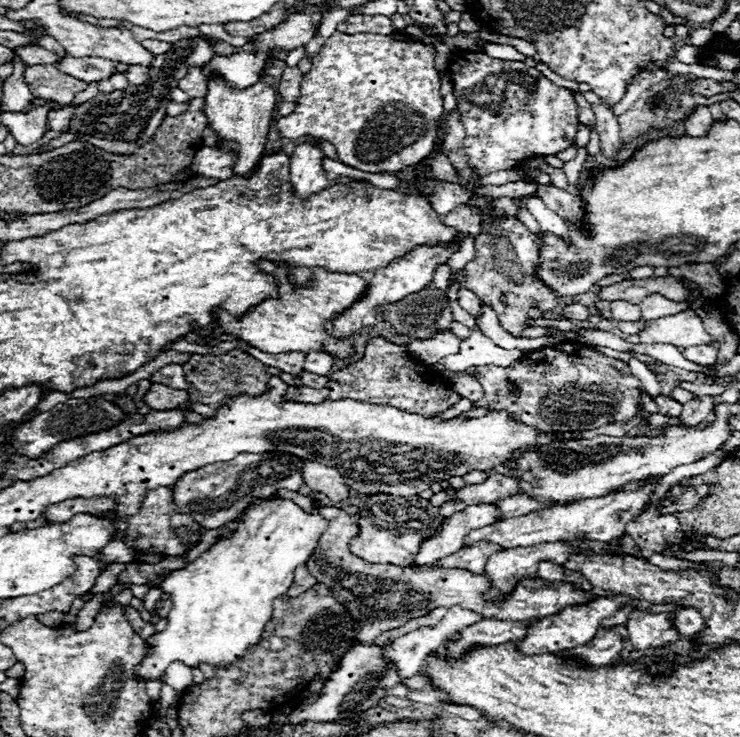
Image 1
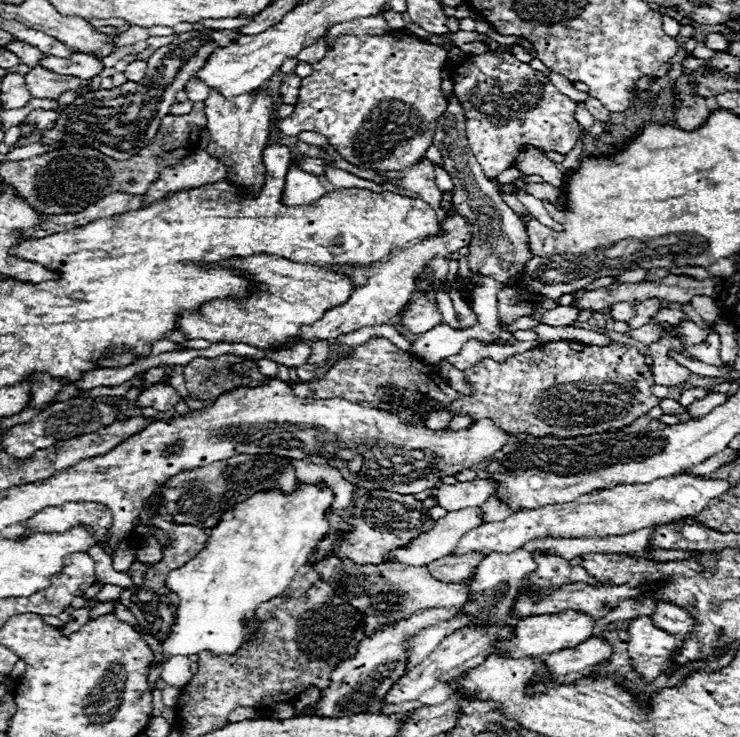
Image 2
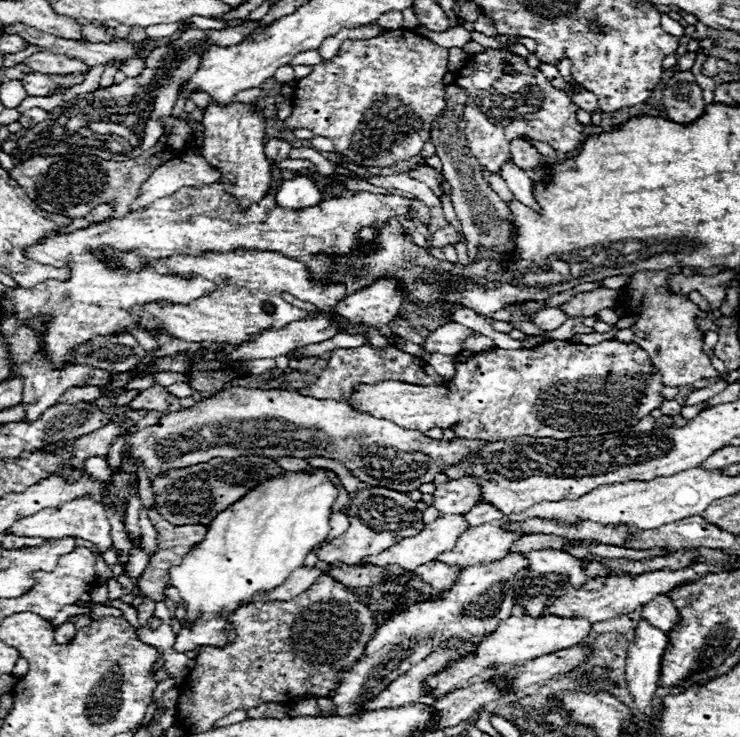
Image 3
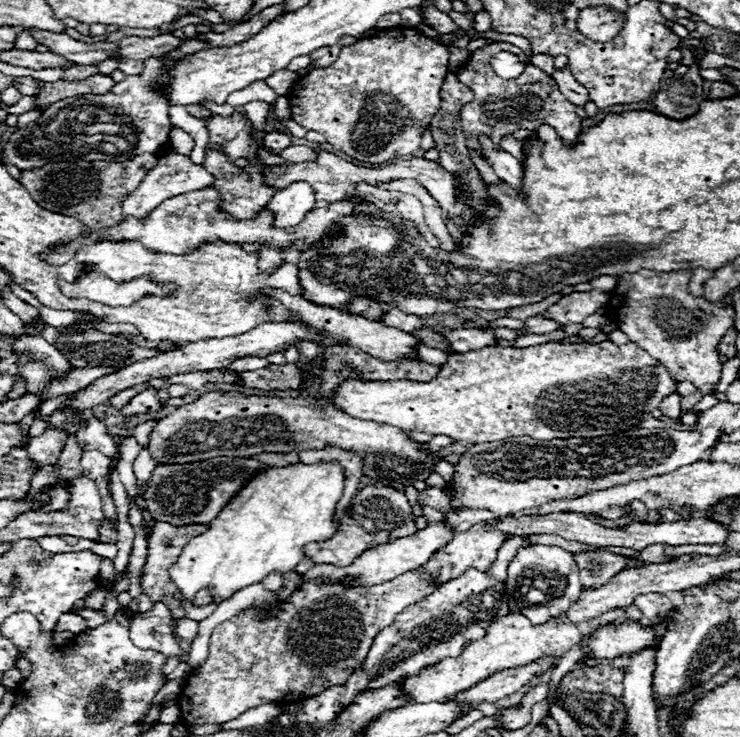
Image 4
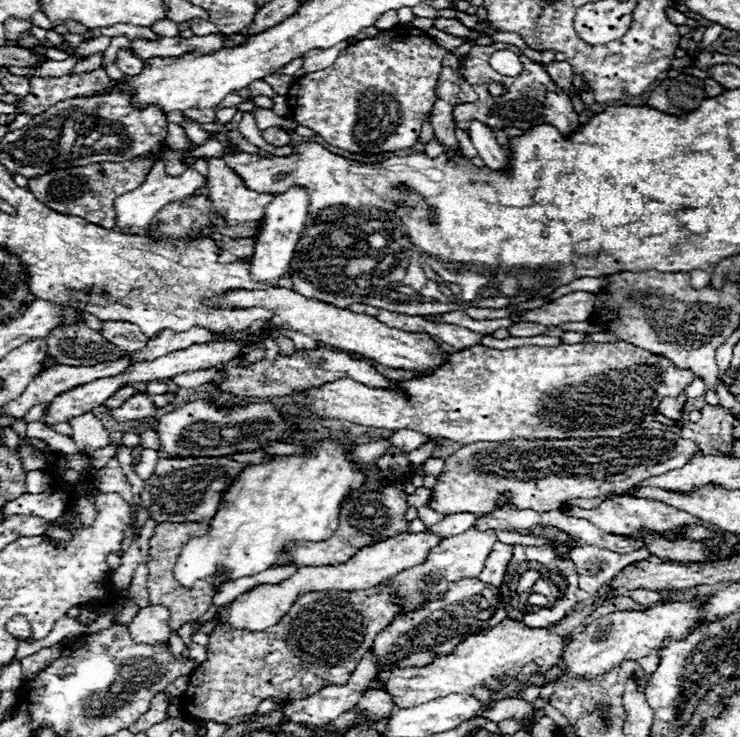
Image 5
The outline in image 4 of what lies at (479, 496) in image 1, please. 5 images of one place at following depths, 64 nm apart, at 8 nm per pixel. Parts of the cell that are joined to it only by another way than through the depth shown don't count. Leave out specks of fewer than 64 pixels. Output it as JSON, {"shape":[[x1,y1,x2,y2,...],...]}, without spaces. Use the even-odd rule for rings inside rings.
{"shape":[[428,488,428,490,418,492,418,504,432,506,434,510,440,510,444,514,452,512,452,510,448,510,448,494,444,492,444,488]]}

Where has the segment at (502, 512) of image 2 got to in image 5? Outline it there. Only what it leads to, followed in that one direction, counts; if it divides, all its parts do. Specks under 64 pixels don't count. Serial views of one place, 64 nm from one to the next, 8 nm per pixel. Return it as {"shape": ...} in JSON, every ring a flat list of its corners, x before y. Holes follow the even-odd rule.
{"shape":[[452,514,452,516,446,516,444,520,440,520,438,524,430,526,428,532,430,534,436,534,440,538,450,538,450,536,456,536,456,534,466,532,474,524,474,520,478,516,480,514]]}

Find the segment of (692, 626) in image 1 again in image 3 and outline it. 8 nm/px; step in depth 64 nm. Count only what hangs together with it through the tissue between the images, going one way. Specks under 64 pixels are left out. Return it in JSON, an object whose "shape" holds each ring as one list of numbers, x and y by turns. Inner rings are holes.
{"shape":[[658,594,656,598,652,598,648,604,642,604,642,618,646,622,650,622,652,626,668,632,674,622,678,620,678,610,674,608,672,600,666,594]]}

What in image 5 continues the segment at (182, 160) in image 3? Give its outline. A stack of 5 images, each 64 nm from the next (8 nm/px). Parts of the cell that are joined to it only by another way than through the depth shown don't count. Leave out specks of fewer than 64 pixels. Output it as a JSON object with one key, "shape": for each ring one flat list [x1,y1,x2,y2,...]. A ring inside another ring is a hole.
{"shape":[[156,162,140,188,136,188,136,190,120,196,120,198,116,198,116,202,114,202,114,212,116,212,116,226,114,226,114,230,122,232,122,234,140,234,140,232,146,232,152,226,154,216,164,206,168,206,170,202,178,202,178,200,188,198,202,184,206,184,206,178,200,176,194,168,188,168,182,176,172,178,172,176,164,174,164,164]]}

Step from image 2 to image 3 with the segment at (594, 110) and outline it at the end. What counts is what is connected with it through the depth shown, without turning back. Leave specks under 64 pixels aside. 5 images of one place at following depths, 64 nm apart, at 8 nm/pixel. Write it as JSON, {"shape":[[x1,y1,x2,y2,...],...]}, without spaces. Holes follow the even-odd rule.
{"shape":[[574,88,574,94,570,96,570,100,574,100,576,106,580,106,580,108,584,108,584,110,588,110,588,112,600,110,600,108,598,108,598,100,596,100,588,90,584,90,584,88]]}

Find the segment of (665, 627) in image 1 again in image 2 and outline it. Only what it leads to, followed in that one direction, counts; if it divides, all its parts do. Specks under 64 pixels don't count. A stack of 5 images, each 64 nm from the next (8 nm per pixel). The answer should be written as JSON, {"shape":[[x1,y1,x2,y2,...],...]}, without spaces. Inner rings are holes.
{"shape":[[638,616,632,620,628,634,630,664,640,674,640,684,652,684,666,666,670,652,678,646,678,640,656,628,648,616]]}

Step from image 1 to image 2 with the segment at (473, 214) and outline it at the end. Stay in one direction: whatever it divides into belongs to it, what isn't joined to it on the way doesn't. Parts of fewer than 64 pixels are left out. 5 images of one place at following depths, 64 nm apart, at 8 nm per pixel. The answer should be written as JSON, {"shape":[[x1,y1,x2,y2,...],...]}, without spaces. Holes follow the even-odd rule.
{"shape":[[456,214,452,218,446,218,442,224,442,234,438,236,430,236,424,238,420,244,414,244,402,252,398,252,396,256,392,256,388,262,382,262,380,266,376,266,376,274,368,278,366,286,354,290,348,298,348,302,334,306,330,310,326,310,326,314,316,320,310,326,300,326,300,342,318,342,318,340,332,340,340,334,348,334,354,332,362,326,378,326,384,322,390,322,400,310,402,306,408,302,408,298,416,292,416,276,424,270,424,266,434,258,434,256,442,256,446,258,448,252,456,252,462,246,470,244,470,230,466,220]]}

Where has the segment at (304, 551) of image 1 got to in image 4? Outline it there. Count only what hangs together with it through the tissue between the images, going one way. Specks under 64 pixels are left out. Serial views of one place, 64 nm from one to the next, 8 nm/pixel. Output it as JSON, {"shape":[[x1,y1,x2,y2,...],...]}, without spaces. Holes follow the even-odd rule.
{"shape":[[298,462,282,468,268,466,264,472,256,472,246,482,246,486,224,506,224,510,220,510,220,514,208,524,210,528,184,546,178,562,170,568,170,578,176,582,182,594,192,600,194,594,204,586,208,586,212,594,230,596,234,590,242,590,254,582,260,582,268,572,292,570,302,560,304,544,328,540,336,534,338,526,334,524,334,512,342,496,344,480,346,476,340,462]]}

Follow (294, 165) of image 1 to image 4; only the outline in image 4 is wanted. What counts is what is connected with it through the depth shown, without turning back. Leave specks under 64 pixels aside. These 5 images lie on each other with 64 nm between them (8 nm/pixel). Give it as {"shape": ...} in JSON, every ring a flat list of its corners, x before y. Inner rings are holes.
{"shape":[[294,182,282,190,276,190,266,210,274,214,276,228,288,228,300,224,314,208,314,190,306,182]]}

